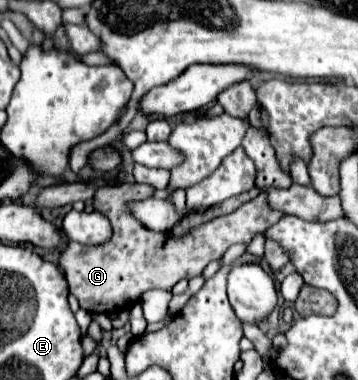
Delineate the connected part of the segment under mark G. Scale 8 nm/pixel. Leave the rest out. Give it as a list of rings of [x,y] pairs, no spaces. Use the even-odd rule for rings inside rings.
[[[121,184],[121,186],[103,186],[97,188],[95,192],[95,202],[93,206],[109,218],[109,222],[113,224],[113,236],[107,244],[101,246],[83,246],[83,244],[67,244],[67,248],[61,250],[59,254],[59,268],[63,270],[67,284],[69,284],[69,292],[79,300],[79,306],[91,314],[97,312],[115,312],[115,310],[123,310],[127,306],[131,306],[133,302],[139,300],[139,296],[151,288],[161,288],[161,290],[171,290],[179,280],[183,278],[193,278],[199,276],[203,272],[203,268],[213,262],[219,260],[229,246],[233,244],[251,244],[251,240],[257,234],[263,234],[271,224],[275,224],[275,220],[279,220],[283,214],[281,212],[271,212],[271,208],[267,208],[265,196],[257,196],[253,200],[249,200],[247,204],[243,204],[241,208],[237,208],[235,212],[227,214],[227,216],[219,216],[195,230],[191,230],[187,236],[183,238],[173,238],[171,234],[157,234],[145,226],[141,226],[133,214],[127,208],[129,200],[145,200],[153,194],[153,188],[147,184]]]

